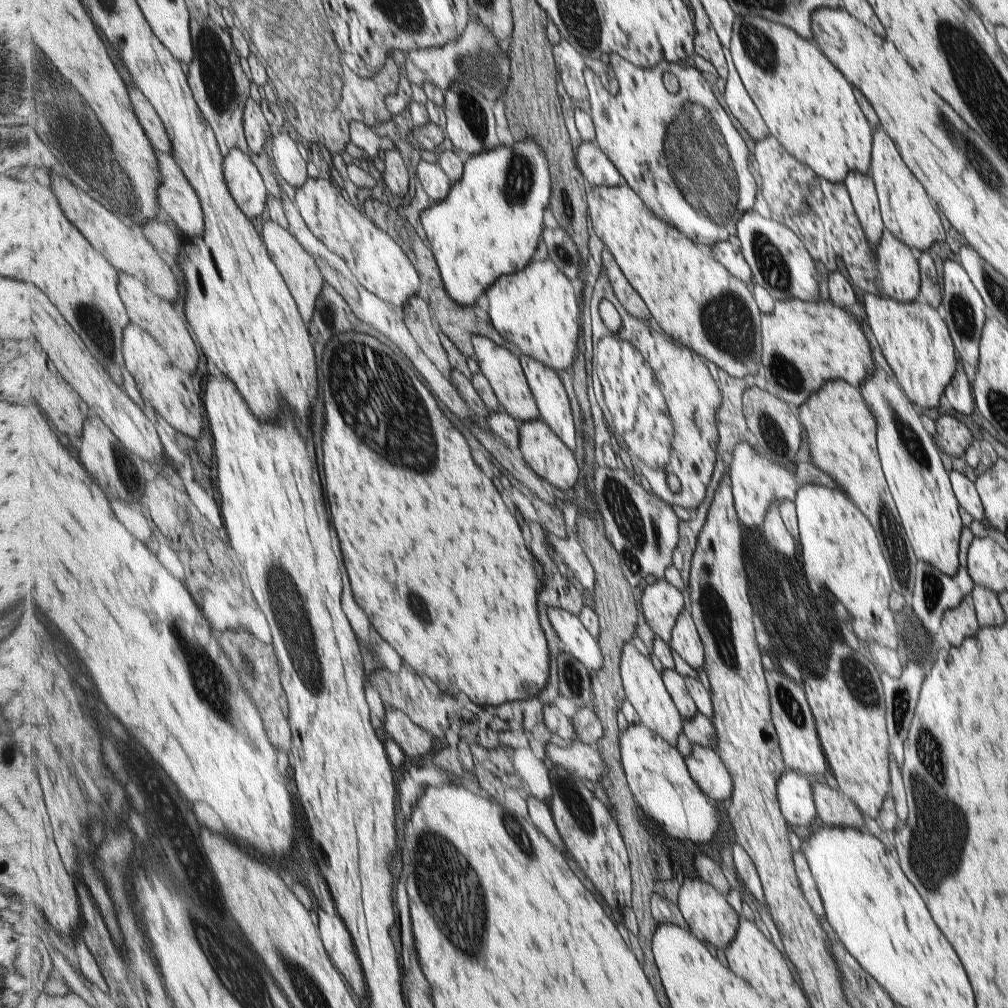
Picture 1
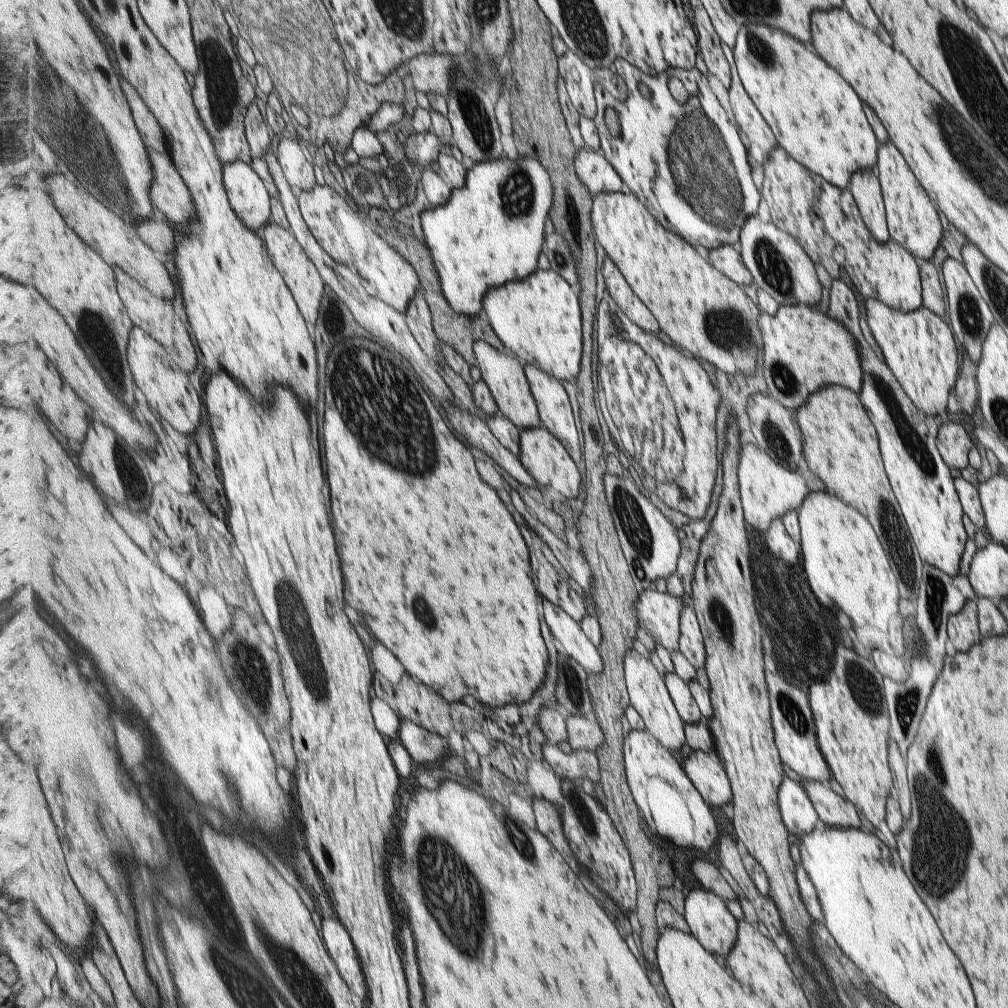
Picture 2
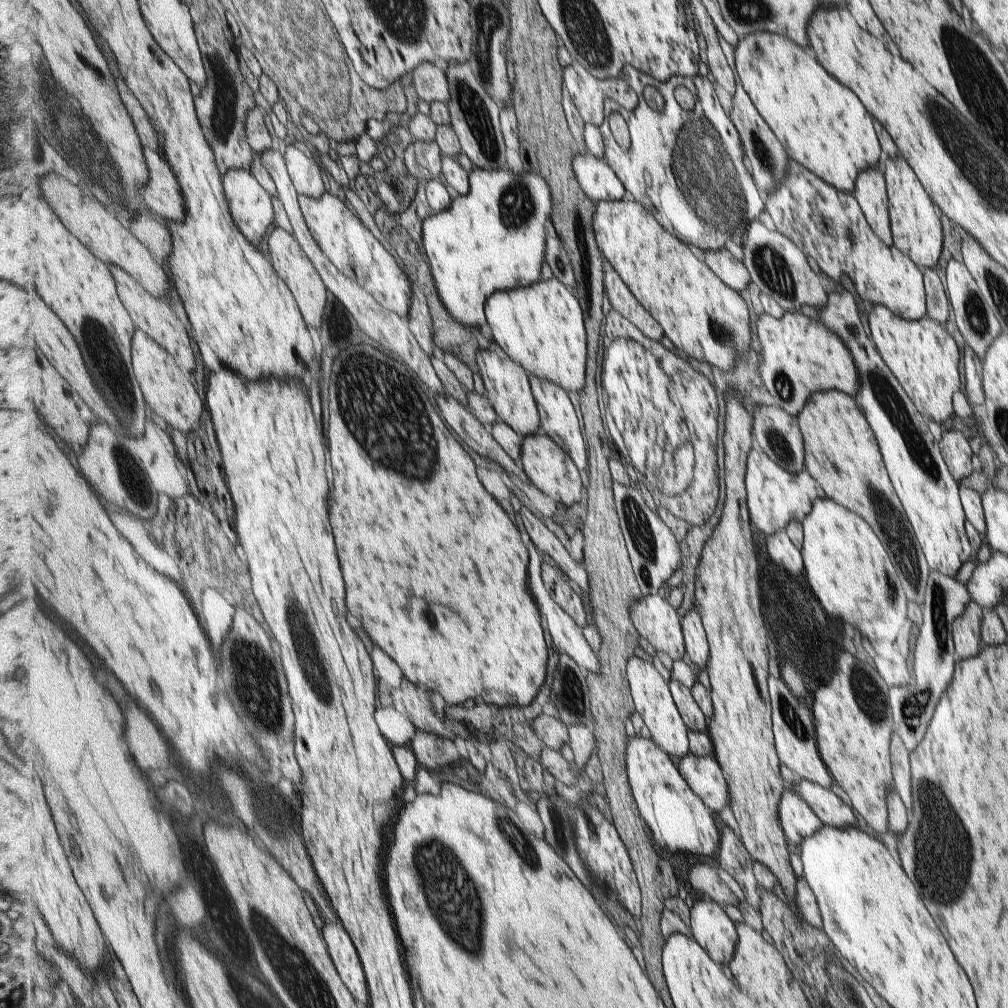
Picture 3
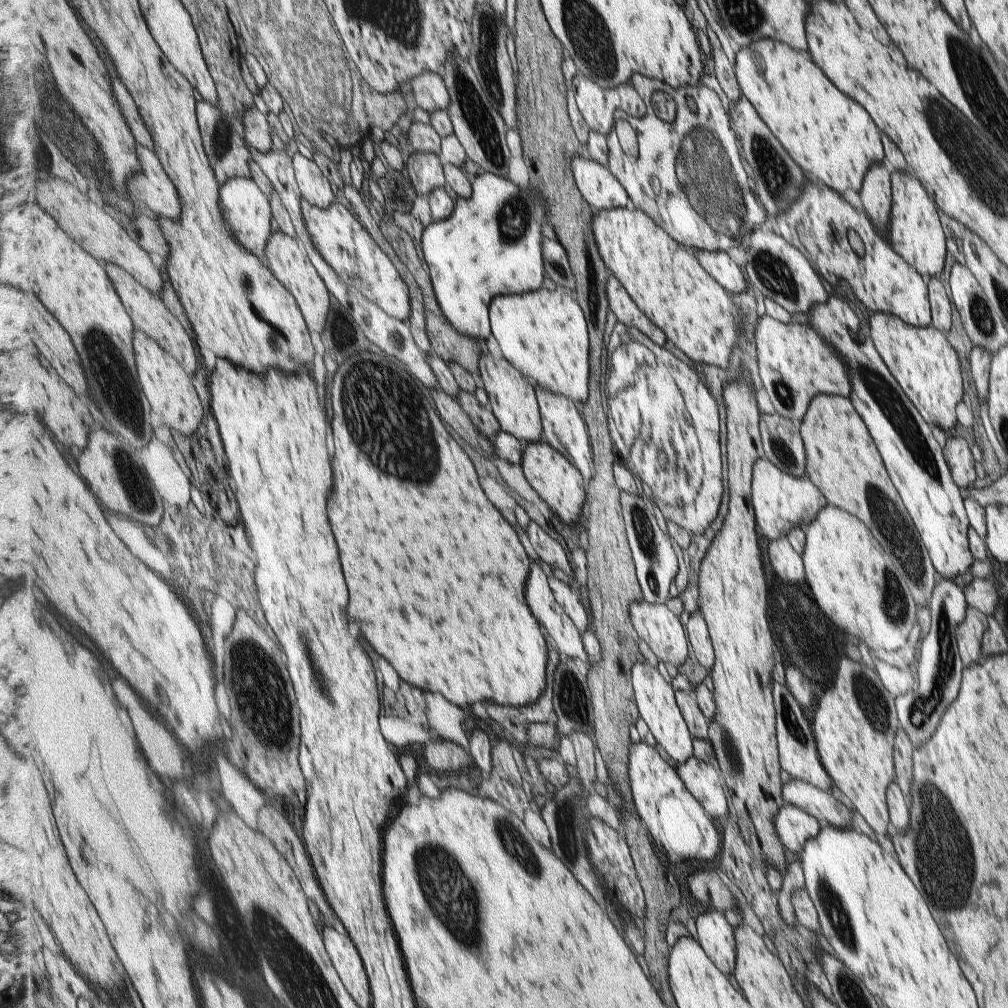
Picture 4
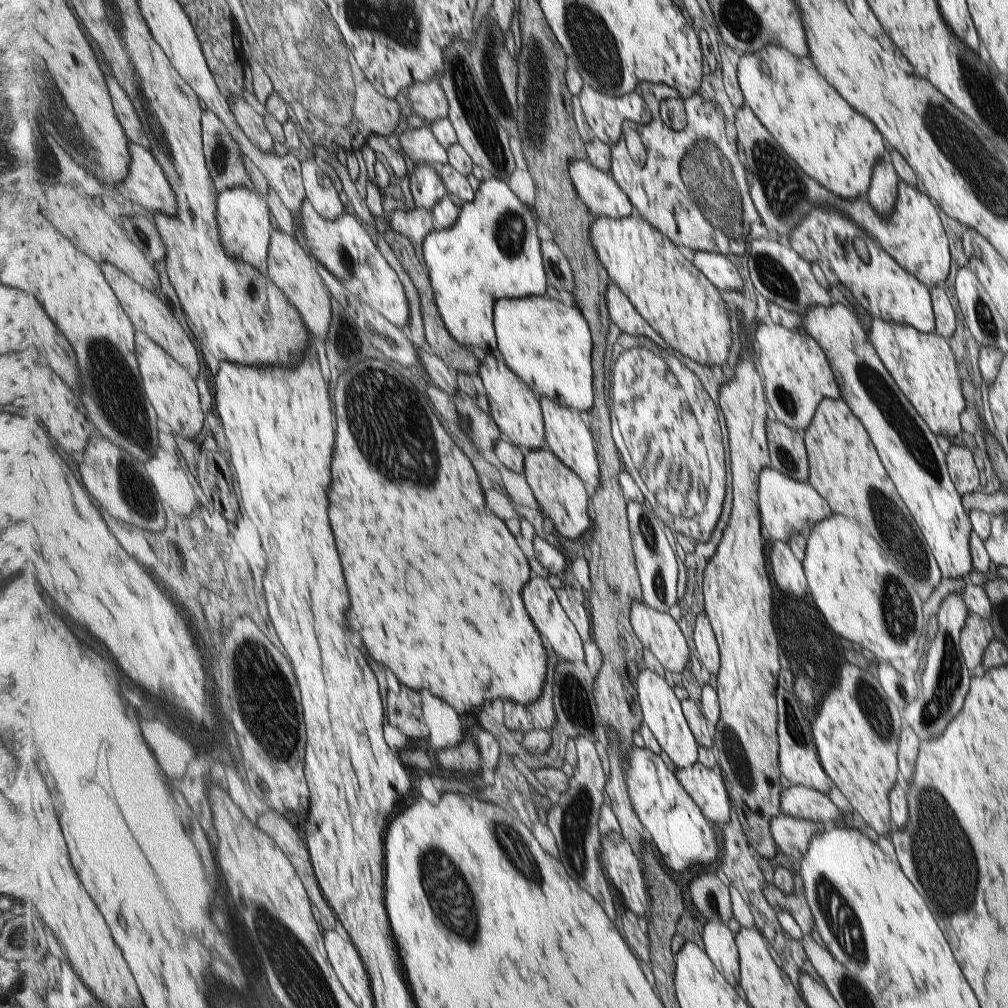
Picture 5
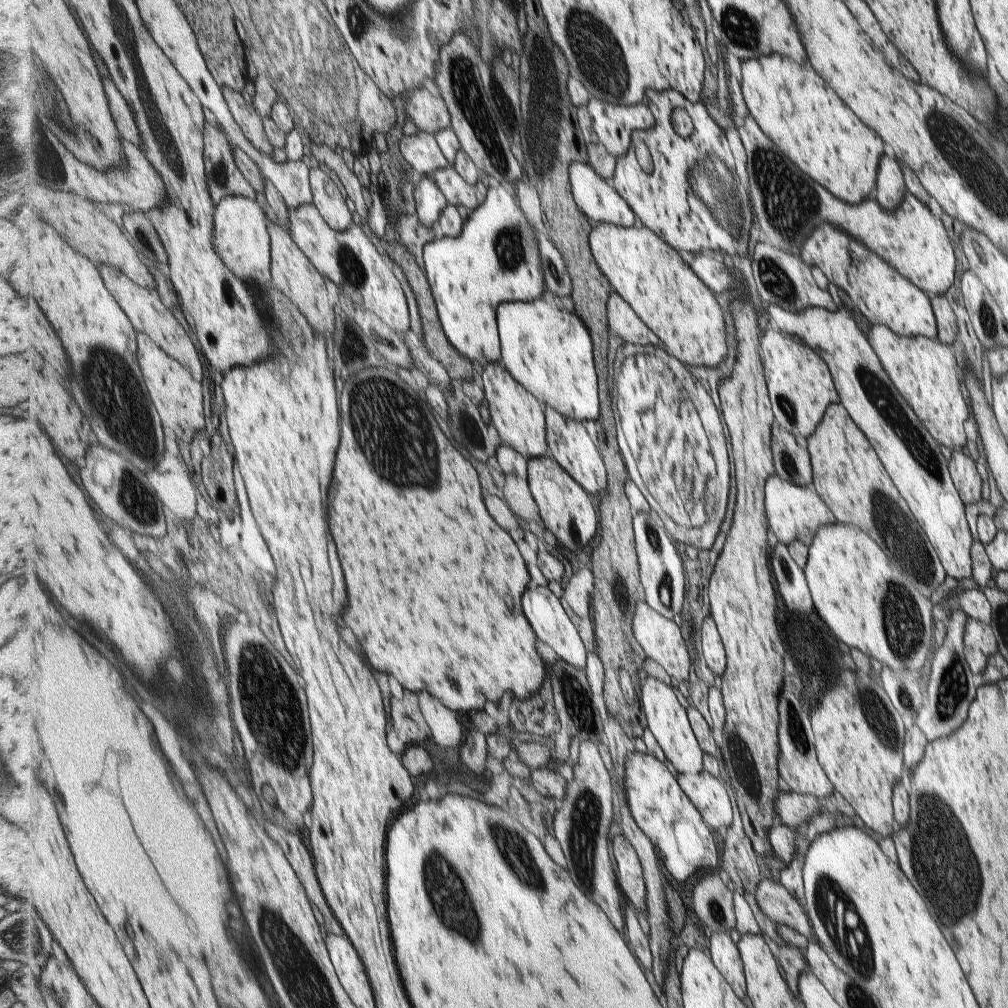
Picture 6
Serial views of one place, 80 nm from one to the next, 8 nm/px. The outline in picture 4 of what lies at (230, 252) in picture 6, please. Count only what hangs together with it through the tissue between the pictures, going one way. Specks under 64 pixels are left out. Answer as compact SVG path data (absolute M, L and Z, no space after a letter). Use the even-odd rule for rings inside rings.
M243 176L229 178L225 184L220 186L220 190L221 208L224 209L225 222L231 228L229 232L233 232L235 240L245 244L245 248L249 252L265 259L269 238L272 236L271 232L273 232L271 230L271 218L274 215L271 195L265 193L253 178L243 178Z

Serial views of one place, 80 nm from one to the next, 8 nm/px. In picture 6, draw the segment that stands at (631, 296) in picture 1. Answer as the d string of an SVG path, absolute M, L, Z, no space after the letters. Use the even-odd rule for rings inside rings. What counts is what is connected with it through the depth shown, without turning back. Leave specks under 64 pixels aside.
M612 291L608 303L608 320L611 333L619 335L626 343L653 344L664 347L661 338L641 320L633 306L619 294Z

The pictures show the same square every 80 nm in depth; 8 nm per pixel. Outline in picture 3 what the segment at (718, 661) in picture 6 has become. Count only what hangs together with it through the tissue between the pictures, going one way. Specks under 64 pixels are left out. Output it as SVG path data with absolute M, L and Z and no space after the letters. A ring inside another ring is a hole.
M693 608L684 616L682 627L686 640L686 659L691 659L695 666L703 669L708 659L708 642L700 616Z

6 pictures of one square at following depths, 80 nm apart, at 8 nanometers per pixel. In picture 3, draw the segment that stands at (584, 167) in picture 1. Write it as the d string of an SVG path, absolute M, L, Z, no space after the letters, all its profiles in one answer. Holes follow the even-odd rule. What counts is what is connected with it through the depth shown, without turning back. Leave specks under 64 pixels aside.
M591 152L581 153L574 158L574 171L585 194L596 204L601 201L622 201L629 198L625 185L621 182L618 174L609 166L606 159L597 158Z

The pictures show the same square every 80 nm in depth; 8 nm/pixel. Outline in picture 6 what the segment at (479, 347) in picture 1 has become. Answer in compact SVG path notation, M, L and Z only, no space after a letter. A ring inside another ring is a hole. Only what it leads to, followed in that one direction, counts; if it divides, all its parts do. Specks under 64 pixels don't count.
M489 362L480 371L492 417L491 422L497 428L502 443L513 446L528 460L550 454L545 407L540 404L540 401L521 382L517 382L505 366L497 362Z

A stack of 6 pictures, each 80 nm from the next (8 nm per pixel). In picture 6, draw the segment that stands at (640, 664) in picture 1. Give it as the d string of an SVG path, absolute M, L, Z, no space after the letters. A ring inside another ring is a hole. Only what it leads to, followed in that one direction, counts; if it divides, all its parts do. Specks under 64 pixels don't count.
M648 676L640 688L641 704L645 707L645 716L648 718L648 728L658 739L666 758L673 764L678 773L699 774L701 772L701 750L689 726L688 710L679 702L673 686Z

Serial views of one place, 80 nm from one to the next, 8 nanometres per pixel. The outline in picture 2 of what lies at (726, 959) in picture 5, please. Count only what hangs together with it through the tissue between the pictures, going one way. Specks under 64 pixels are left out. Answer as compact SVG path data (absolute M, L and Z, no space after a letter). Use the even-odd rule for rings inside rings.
M704 889L691 890L686 898L685 918L689 923L690 935L696 937L700 944L715 956L730 954L735 938L735 917L728 911L727 903L720 897Z

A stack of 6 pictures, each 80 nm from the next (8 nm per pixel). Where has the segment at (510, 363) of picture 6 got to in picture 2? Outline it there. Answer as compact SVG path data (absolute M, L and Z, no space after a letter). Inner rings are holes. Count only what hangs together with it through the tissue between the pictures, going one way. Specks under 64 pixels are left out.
M552 268L538 270L524 281L513 281L492 289L484 299L484 311L497 336L509 353L517 356L524 365L535 365L547 374L557 377L563 384L577 380L584 360L584 321L579 296L565 277Z

